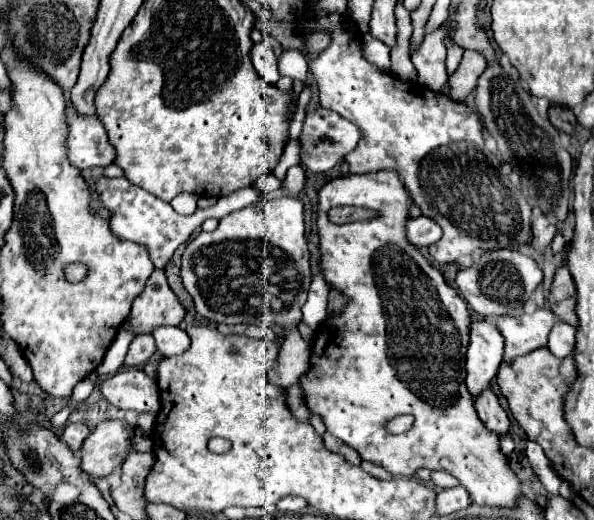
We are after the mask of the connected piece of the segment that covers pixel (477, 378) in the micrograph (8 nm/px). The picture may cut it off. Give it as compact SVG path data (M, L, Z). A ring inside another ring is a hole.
M474 321L470 327L470 345L466 353L466 387L476 399L492 381L504 355L500 331L490 321Z

